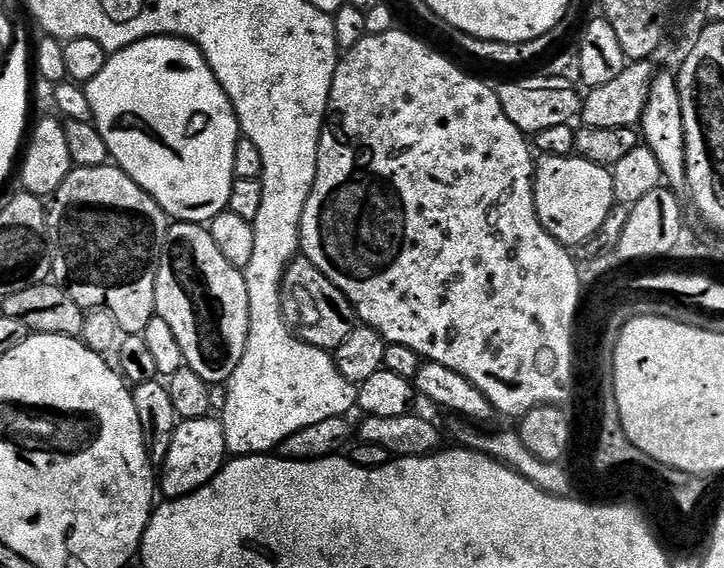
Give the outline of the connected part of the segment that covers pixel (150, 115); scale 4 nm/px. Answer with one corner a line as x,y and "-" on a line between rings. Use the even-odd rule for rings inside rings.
151,36
145,40
140,40
137,44
131,44
129,48
111,53
106,66
102,66
102,74
98,74
98,78
92,80
91,83
83,85
83,90
86,98
90,98
92,119
98,122
102,138
106,138
108,154
114,161
115,167
121,168
142,191
152,195
158,202
160,209
173,221
207,225
215,216
226,211
230,202
232,183
236,180
234,150
242,139
242,133
240,123
236,121
236,111
232,109
232,103
226,94
226,90
222,90
214,70
210,70
210,66
204,55
200,53
197,44
192,43
191,40
181,40
178,36

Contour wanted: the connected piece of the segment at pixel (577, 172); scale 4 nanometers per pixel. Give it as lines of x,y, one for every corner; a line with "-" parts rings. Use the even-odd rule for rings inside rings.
576,154
570,156
541,155
535,161
535,165
536,178
532,181
532,185
534,186
534,202
542,226
546,226
546,230
559,244
565,246
585,244
600,229
602,222
606,222
606,218
612,213
617,203
611,171
589,160
581,160

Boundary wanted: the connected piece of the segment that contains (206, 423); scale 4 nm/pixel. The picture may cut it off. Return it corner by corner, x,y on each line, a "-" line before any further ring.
209,414
193,420
180,420
174,430
174,438
170,442
170,450
166,454
162,471
158,476
158,484
168,500
177,500
179,496
188,496
198,491
223,470
230,453
226,446
223,419

